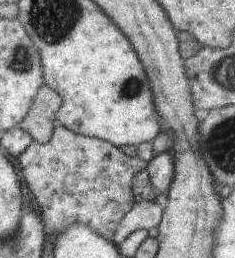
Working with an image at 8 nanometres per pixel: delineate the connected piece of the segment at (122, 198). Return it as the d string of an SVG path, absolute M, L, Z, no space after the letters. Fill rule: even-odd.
M58 125L53 139L48 144L33 141L25 153L18 156L21 172L28 191L38 204L49 232L61 234L75 222L92 227L105 239L113 241L120 221L138 203L133 197L132 187L135 176L149 167L149 161L142 160L138 155L128 157L124 151L108 141L76 134L63 125Z

